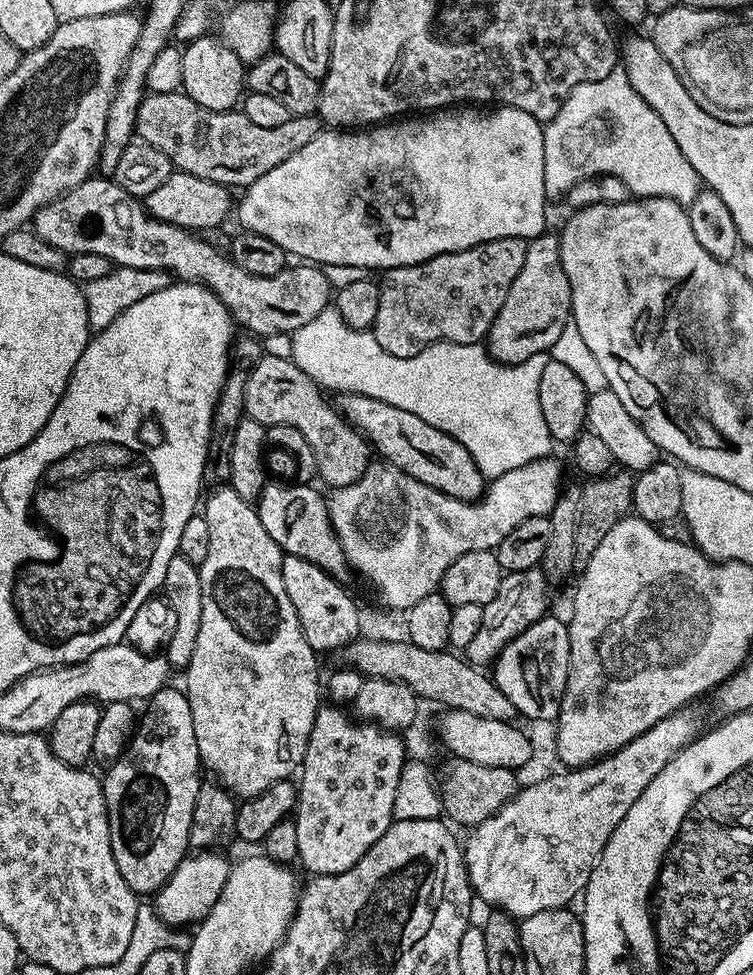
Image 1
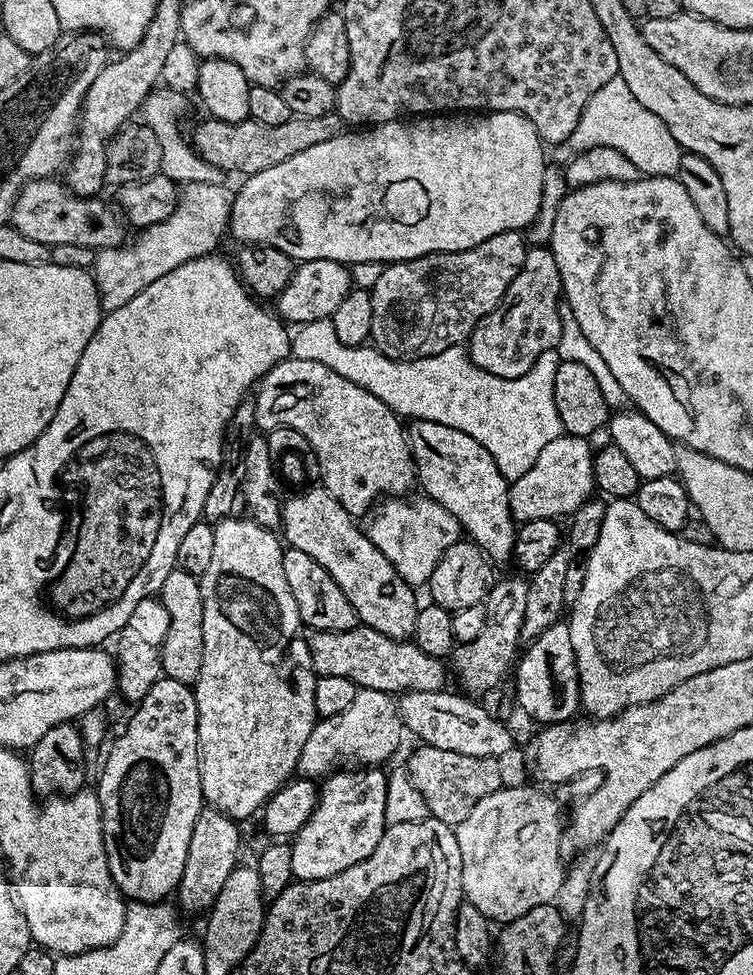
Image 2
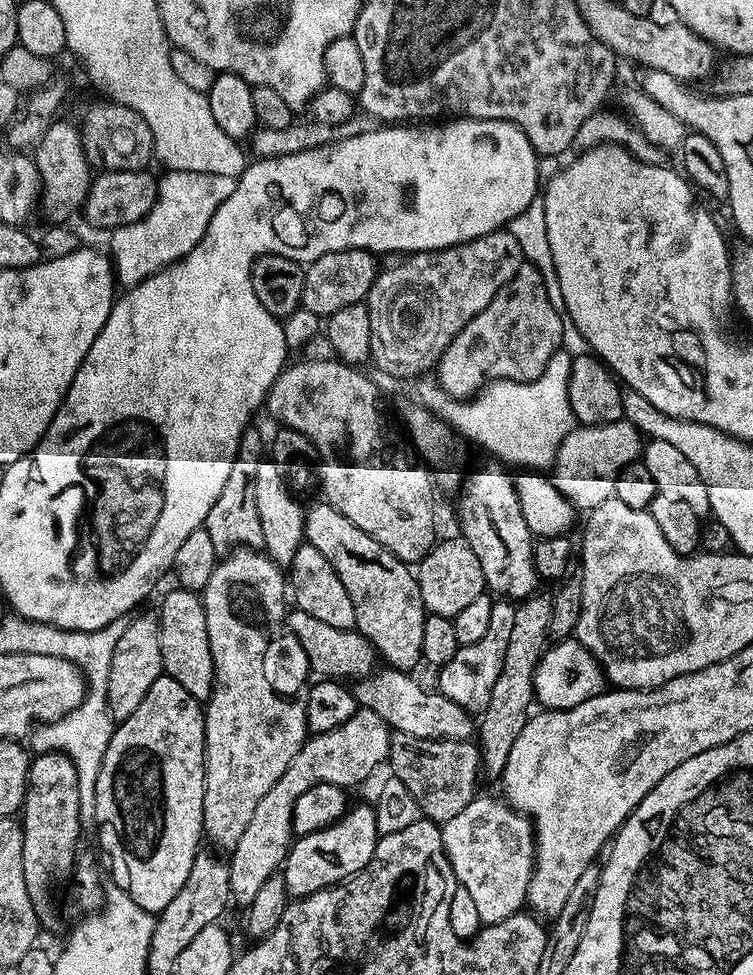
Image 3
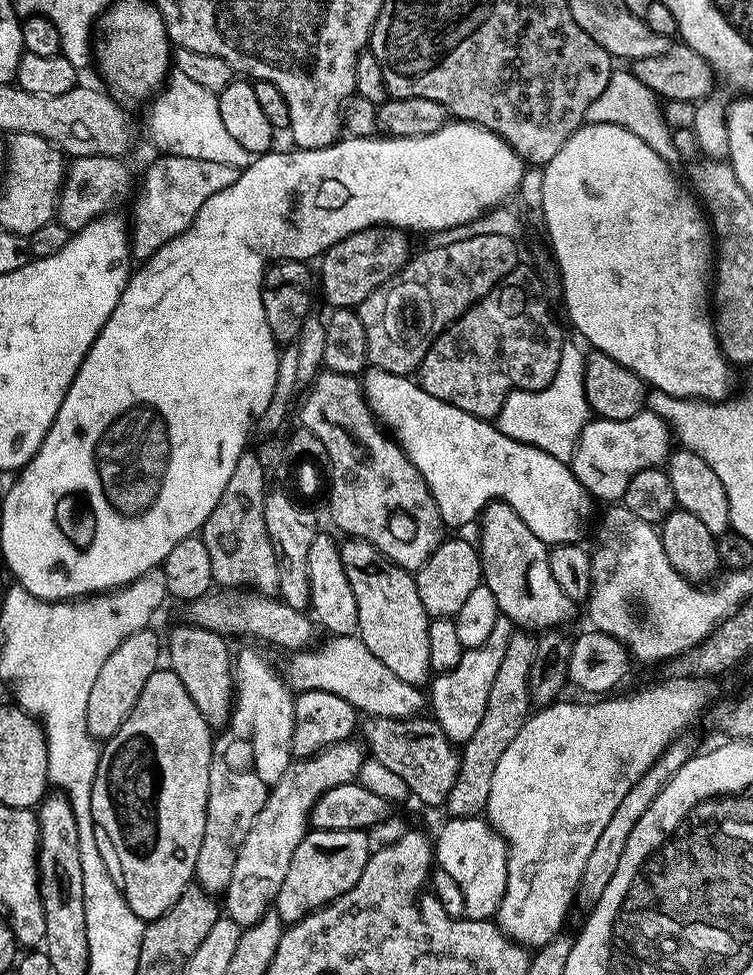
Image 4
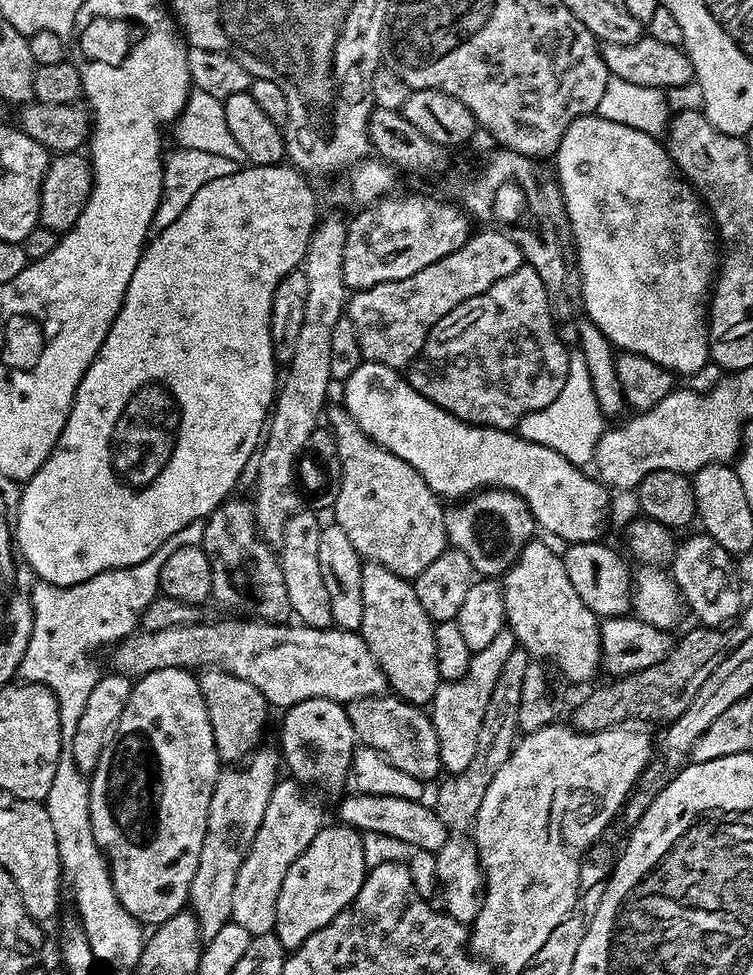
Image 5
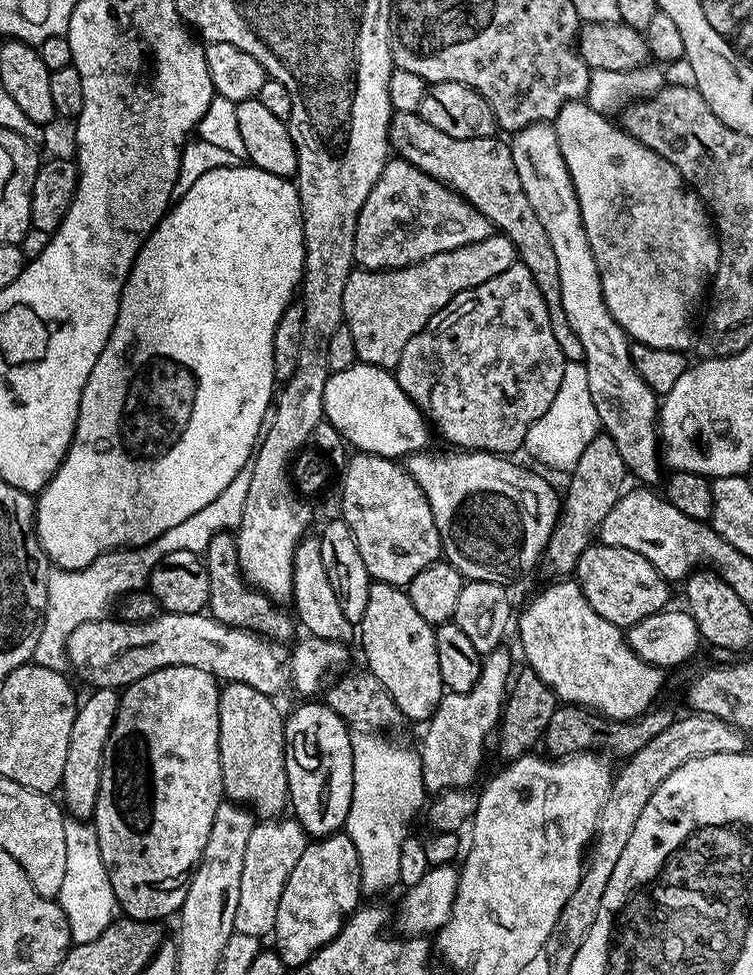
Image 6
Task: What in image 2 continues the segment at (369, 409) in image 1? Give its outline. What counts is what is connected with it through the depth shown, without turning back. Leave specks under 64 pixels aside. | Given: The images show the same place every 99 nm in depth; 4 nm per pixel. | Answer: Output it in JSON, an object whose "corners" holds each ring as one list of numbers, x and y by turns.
{"corners":[[413,420,407,425,406,435,423,495,450,510,463,535,479,546,489,560,511,561,518,524,512,519,508,501,510,481,498,470,490,450,482,442,474,442,470,434,462,434,454,426,442,426,442,422]]}

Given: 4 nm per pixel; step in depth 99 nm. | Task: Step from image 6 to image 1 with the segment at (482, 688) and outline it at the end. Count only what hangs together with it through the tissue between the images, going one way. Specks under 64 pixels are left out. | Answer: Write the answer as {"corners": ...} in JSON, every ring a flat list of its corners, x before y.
{"corners":[[538,566,504,575,502,586,498,586,498,594,494,594,494,599,484,605,482,627,477,636,470,641,470,646,462,650,468,663,485,666,484,664,491,665,495,662,509,642,518,638,518,634,522,634,530,626,534,626,534,622,541,620,549,611,548,591,549,582]]}

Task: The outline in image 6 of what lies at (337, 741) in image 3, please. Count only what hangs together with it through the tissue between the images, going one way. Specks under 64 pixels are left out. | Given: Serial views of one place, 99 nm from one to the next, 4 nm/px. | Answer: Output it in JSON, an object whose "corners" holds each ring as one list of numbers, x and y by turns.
{"corners":[[295,818,260,820,250,830,246,845,246,858,242,862,242,887,238,890,238,910,234,913,234,926,242,934,254,934,261,938,271,937,274,922,278,919,278,901,286,890,286,878,294,870,302,850,310,843,310,837]]}

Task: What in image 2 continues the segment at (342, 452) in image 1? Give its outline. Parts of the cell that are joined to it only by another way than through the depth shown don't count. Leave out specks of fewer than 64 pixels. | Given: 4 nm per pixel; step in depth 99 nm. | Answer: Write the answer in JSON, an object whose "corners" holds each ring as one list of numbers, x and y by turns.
{"corners":[[295,358,283,360,269,368,267,374,259,380,255,392,257,429,298,430,298,434,302,434,302,438,310,442,316,455,319,483,331,496,338,498,338,502,342,502,342,506,354,518,360,518,360,515,363,517,385,494,407,493,404,491,411,484,417,483,416,467,412,461,406,428,401,417,397,416,390,406,386,406,382,398,350,382,350,378,334,374,330,366,322,366,322,362,306,362]]}

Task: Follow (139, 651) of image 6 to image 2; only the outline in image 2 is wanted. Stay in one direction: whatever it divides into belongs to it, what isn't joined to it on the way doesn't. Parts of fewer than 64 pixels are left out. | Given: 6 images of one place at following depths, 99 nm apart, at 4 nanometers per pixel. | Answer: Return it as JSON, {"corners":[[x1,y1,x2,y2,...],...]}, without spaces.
{"corners":[[459,691,448,692,405,692,399,697,400,717,405,729,417,736,420,744,438,746,438,750,454,750,454,754,474,754,474,758,504,758,512,748,512,732,496,716,491,716,480,704,475,704,475,699,461,694]]}

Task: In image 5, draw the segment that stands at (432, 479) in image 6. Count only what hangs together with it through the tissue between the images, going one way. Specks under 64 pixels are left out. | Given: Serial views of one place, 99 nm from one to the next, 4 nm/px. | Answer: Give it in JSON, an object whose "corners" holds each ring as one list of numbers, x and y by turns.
{"corners":[[485,488,473,492,471,496,453,503,444,514,444,529,448,535,451,547,462,550,466,558,470,560,473,573,480,578,500,578,511,568,512,563,518,558,518,554,533,539,538,525,532,519,532,512,526,506,526,502,518,494,507,492,505,488]]}

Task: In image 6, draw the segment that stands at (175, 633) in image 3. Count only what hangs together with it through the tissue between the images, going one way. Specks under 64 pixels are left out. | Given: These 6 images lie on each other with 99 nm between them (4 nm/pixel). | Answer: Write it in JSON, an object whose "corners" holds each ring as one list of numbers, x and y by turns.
{"corners":[[225,683,218,702,218,758,222,766,222,786,225,797,233,804,242,804,260,820,274,820,285,815,289,807,286,758,284,757,285,713,280,713,273,697,254,690,254,686]]}

